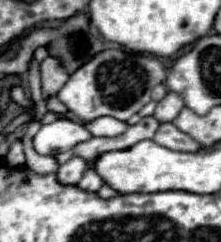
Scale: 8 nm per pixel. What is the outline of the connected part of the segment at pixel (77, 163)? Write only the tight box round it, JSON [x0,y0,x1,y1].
[56,158,88,186]

